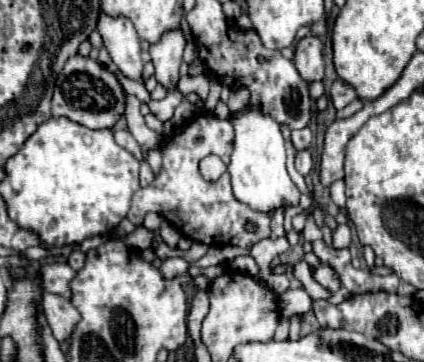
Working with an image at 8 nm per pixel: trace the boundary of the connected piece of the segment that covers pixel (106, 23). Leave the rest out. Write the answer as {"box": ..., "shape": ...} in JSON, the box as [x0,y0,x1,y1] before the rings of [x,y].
{"box":[96,14,142,82],"shape":[[[100,14],[96,30],[100,32],[104,46],[110,52],[112,62],[120,68],[120,72],[132,80],[140,82],[142,60],[140,60],[140,38],[132,26],[132,22],[124,16],[108,16]]]}

